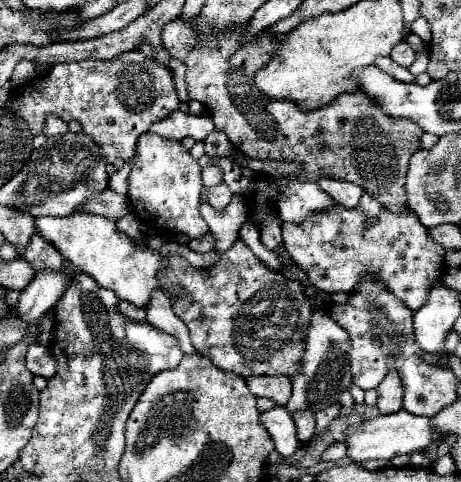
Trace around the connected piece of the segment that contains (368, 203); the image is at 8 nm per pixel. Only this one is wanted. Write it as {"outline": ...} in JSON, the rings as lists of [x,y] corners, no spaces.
{"outline":[[[364,193],[360,199],[360,209],[366,211],[366,215],[378,215],[378,211],[382,211],[382,205],[374,199],[374,195]]]}

